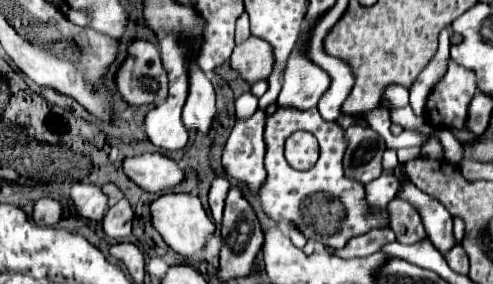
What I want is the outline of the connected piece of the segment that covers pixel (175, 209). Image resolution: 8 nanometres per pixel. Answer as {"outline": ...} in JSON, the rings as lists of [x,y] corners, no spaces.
{"outline":[[[167,193],[159,197],[157,201],[151,203],[151,217],[153,217],[153,227],[161,233],[165,243],[183,257],[201,253],[205,249],[209,235],[215,233],[215,223],[207,217],[199,197],[191,193]]]}

